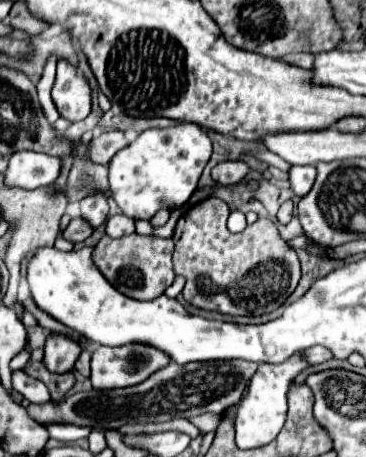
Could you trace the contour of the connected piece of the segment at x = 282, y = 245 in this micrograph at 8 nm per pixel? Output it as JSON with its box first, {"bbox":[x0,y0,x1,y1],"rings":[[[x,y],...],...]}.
{"bbox":[174,196,300,316],"rings":[[[212,196],[190,206],[182,218],[176,224],[174,232],[174,272],[178,276],[186,278],[182,296],[186,302],[190,302],[196,308],[202,310],[212,310],[212,312],[222,312],[228,316],[260,316],[274,312],[280,308],[286,298],[294,292],[300,280],[300,262],[298,256],[292,248],[286,246],[286,242],[280,238],[276,224],[270,220],[258,220],[250,226],[246,226],[240,234],[232,234],[226,228],[226,216],[212,214]]]}

